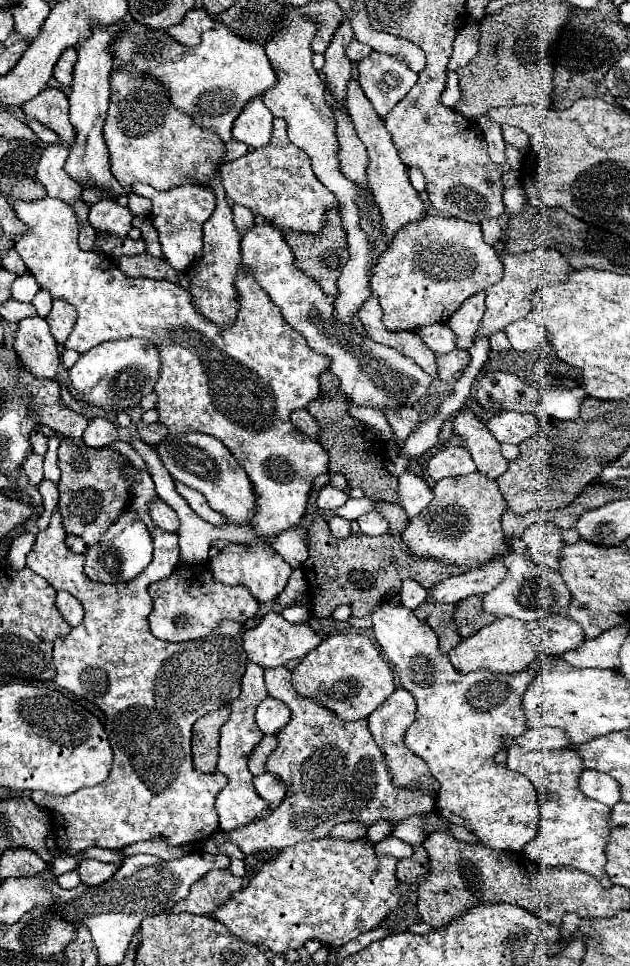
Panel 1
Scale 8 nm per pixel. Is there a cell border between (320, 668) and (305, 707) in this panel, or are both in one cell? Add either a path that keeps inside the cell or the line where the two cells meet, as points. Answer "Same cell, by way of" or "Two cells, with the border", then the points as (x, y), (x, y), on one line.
Two cells, with the border (292, 666), (293, 683), (300, 694), (315, 698), (320, 704), (333, 710), (336, 716), (339, 716), (346, 722), (367, 719)

